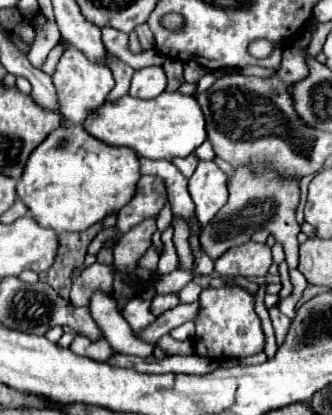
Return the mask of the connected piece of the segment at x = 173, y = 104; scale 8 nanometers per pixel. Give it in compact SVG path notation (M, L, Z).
M164 91L150 101L130 95L124 95L118 101L106 101L100 109L92 111L90 121L86 123L86 131L108 145L130 147L142 157L168 161L194 153L196 147L206 139L204 115L200 105L192 95L178 95L178 91Z

